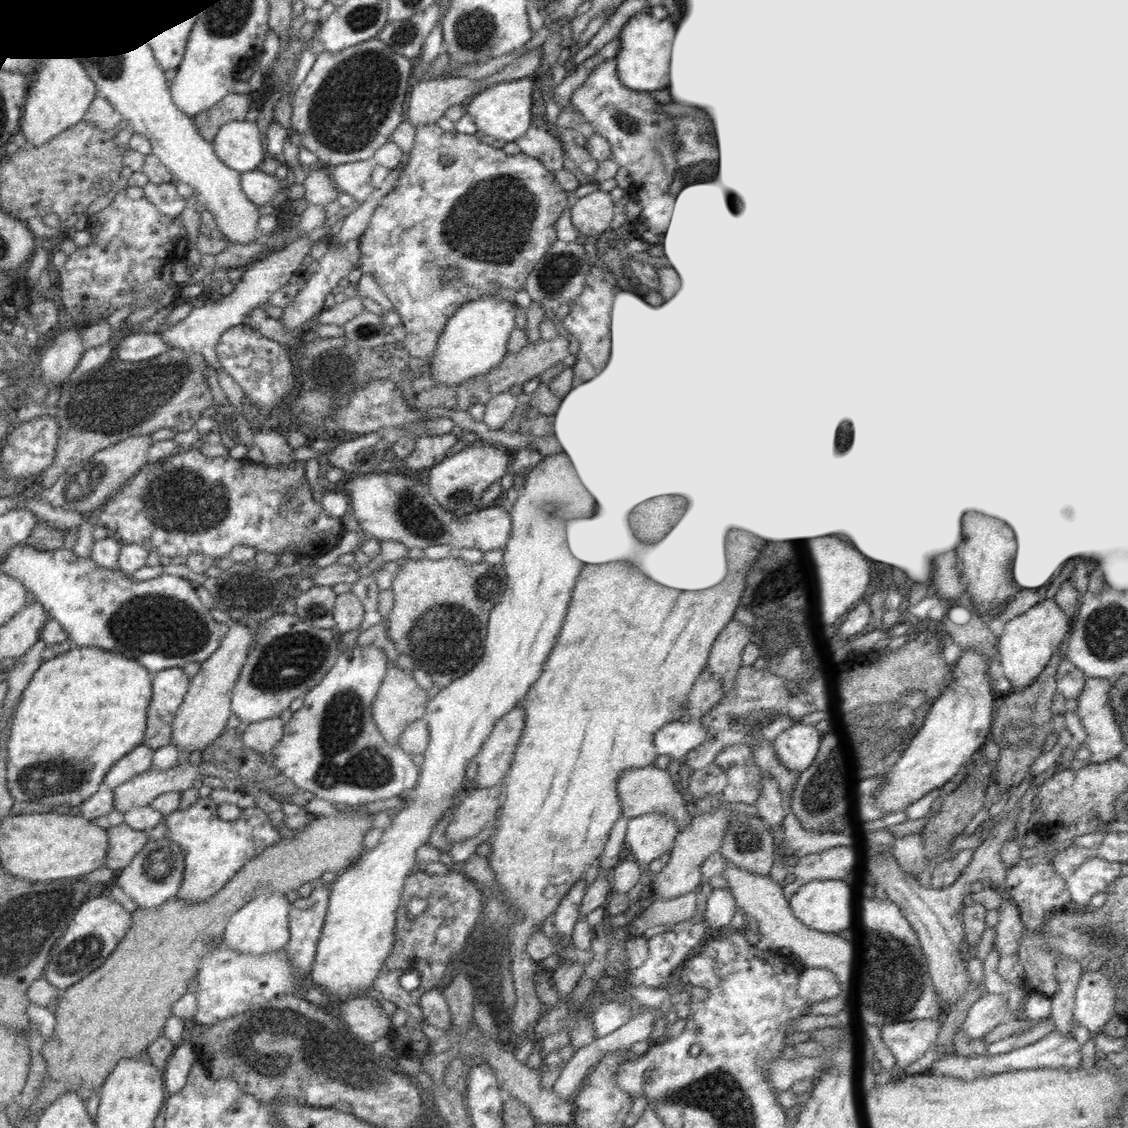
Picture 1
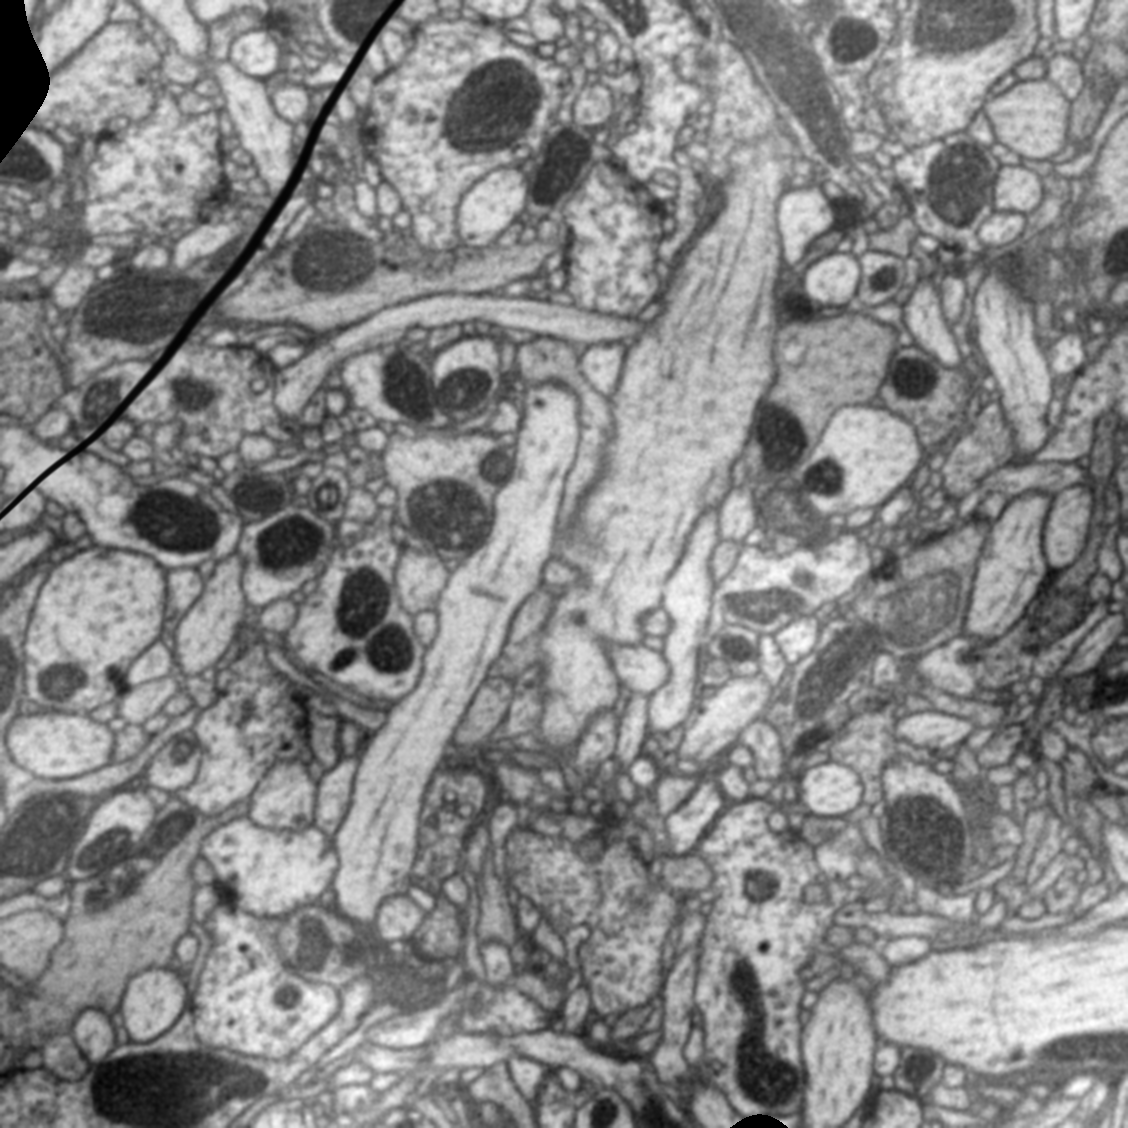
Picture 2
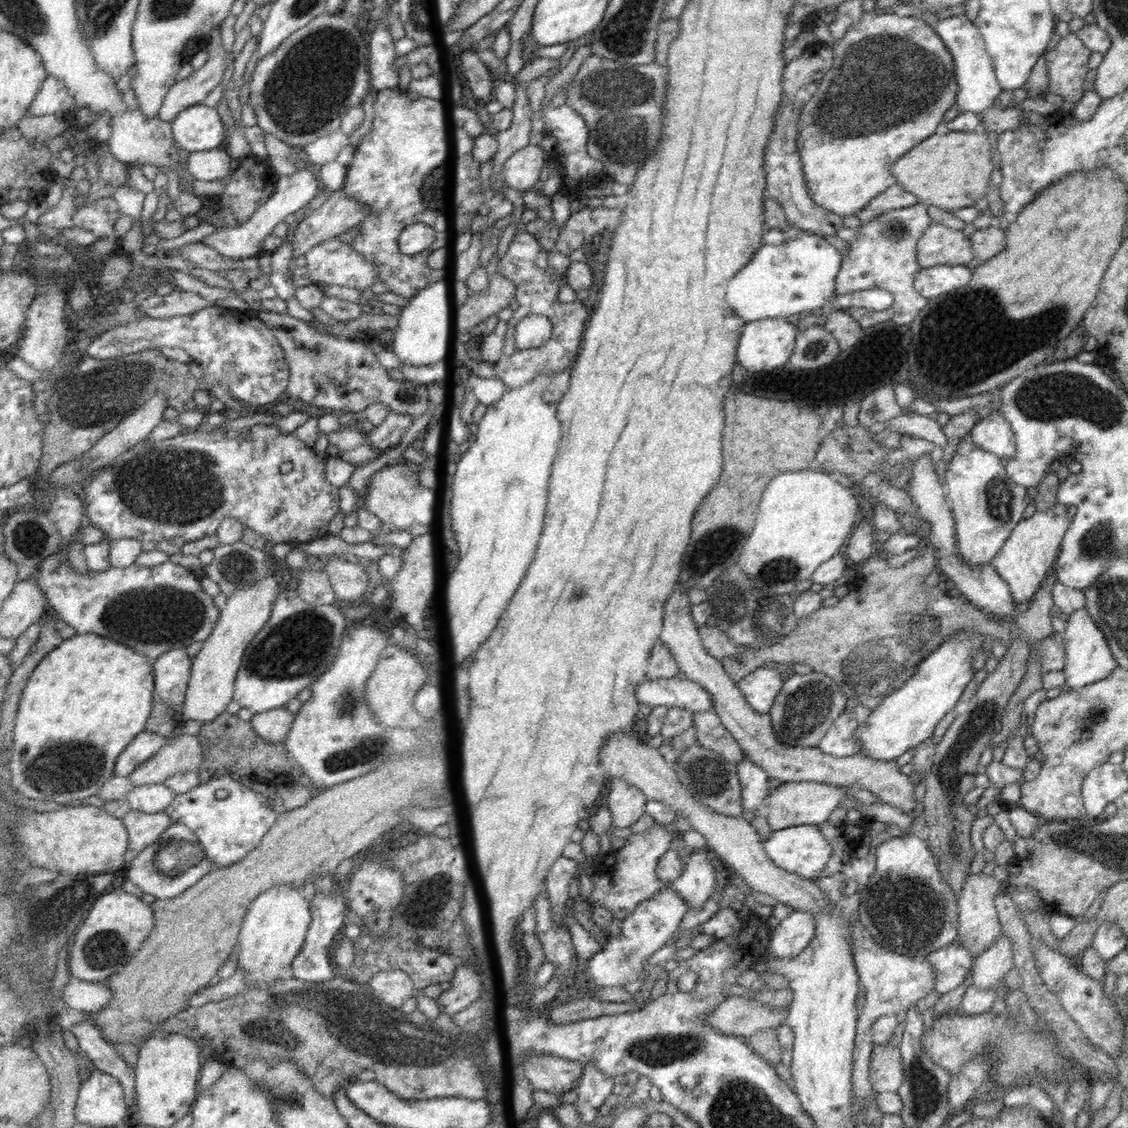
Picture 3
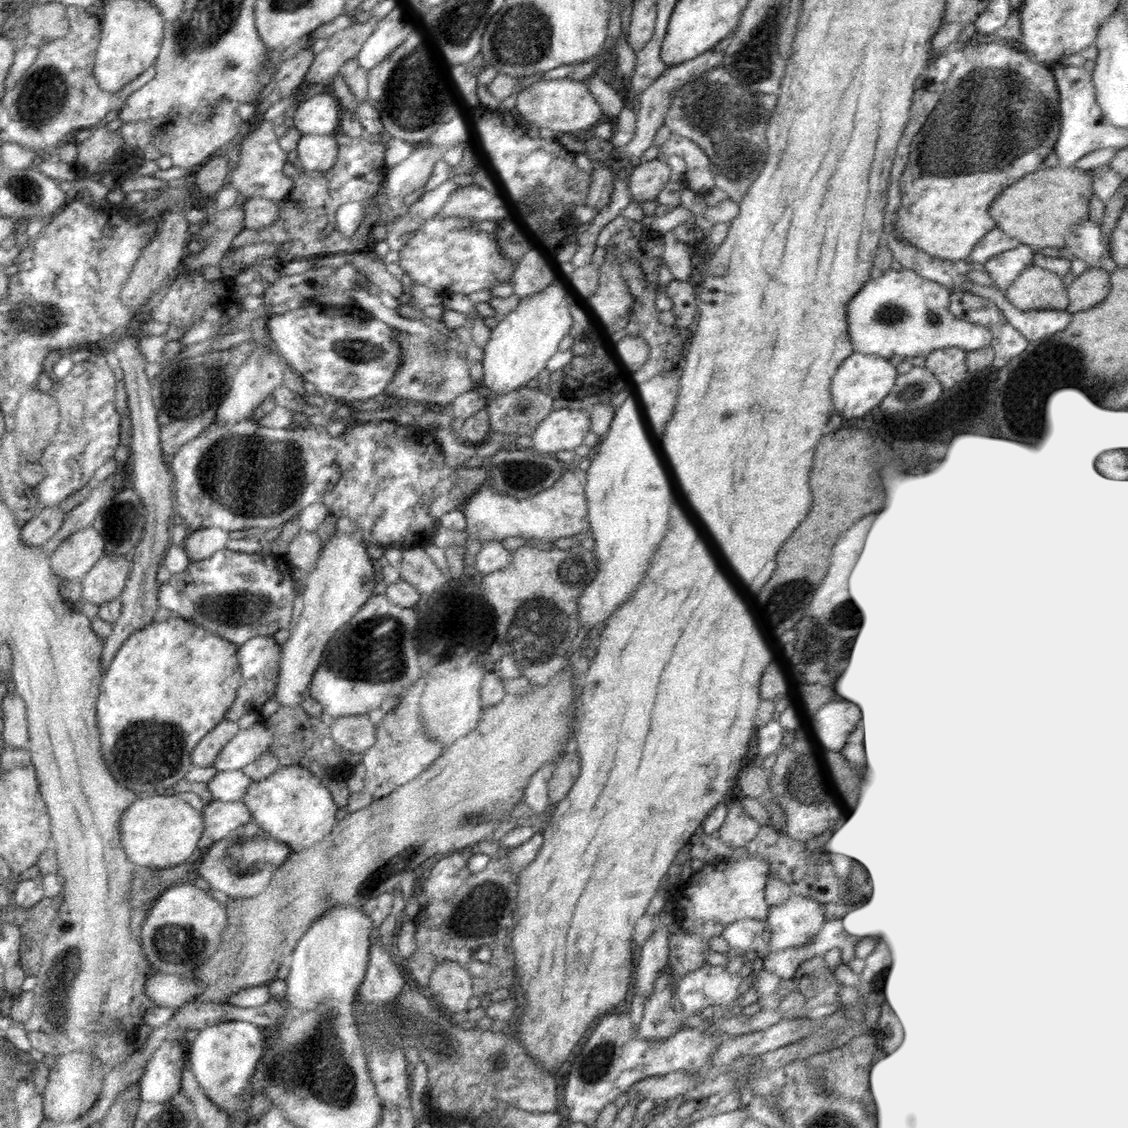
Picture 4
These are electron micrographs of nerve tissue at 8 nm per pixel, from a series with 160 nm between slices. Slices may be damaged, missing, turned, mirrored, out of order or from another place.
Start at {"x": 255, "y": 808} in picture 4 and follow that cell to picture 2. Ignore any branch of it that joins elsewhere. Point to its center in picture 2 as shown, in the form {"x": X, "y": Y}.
{"x": 258, "y": 719}

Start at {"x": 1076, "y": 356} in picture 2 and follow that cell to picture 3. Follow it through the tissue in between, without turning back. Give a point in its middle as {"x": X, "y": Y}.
{"x": 993, "y": 434}

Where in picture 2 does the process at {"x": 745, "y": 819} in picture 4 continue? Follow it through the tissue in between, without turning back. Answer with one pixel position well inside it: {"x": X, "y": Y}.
{"x": 686, "y": 596}

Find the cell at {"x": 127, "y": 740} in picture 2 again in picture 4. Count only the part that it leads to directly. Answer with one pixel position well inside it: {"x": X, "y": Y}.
{"x": 221, "y": 818}

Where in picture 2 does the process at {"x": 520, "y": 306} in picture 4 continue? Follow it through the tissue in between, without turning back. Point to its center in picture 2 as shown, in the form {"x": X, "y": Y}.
{"x": 493, "y": 204}

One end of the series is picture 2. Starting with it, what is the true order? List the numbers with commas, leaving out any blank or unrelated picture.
2, 1, 3, 4

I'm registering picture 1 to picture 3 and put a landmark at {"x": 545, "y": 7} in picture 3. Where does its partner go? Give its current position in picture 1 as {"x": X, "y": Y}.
{"x": 628, "y": 49}

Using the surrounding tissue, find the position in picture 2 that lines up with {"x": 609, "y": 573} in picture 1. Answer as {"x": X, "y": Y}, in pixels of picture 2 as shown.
{"x": 611, "y": 460}

